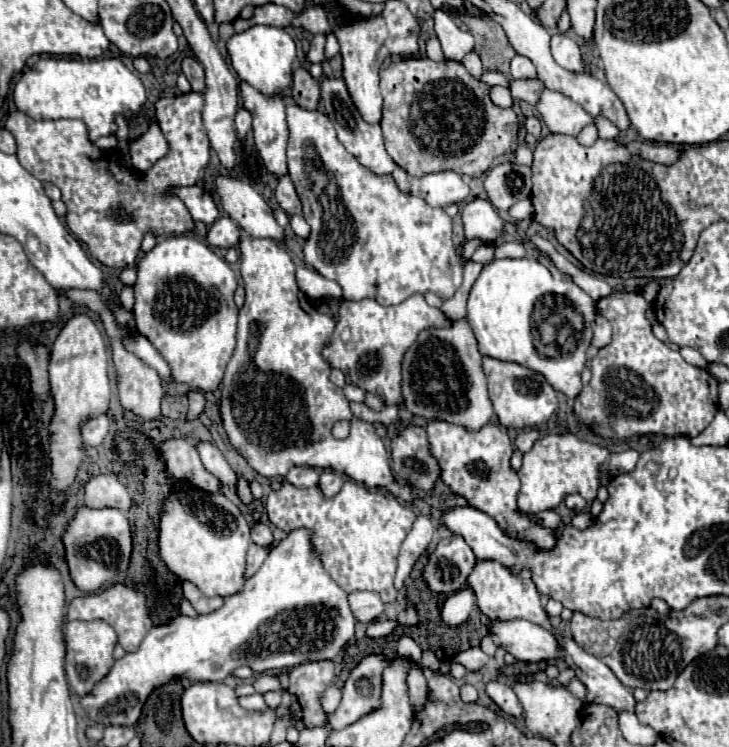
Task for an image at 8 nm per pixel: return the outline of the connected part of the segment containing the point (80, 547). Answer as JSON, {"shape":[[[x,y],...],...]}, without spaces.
{"shape":[[[77,508],[75,516],[63,530],[65,560],[73,584],[83,594],[95,594],[107,586],[119,582],[129,568],[131,558],[131,530],[127,514],[115,508]]]}

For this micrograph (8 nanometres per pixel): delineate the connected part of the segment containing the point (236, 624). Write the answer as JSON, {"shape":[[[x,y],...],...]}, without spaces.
{"shape":[[[295,528],[271,548],[259,572],[247,578],[243,592],[225,598],[225,604],[211,614],[197,618],[177,616],[163,626],[155,626],[145,636],[139,650],[115,660],[109,674],[91,692],[79,696],[79,702],[93,724],[135,726],[147,696],[153,688],[169,682],[171,678],[221,682],[231,676],[237,666],[251,666],[255,672],[281,672],[311,660],[331,660],[347,644],[347,640],[353,638],[353,628],[355,616],[347,604],[347,592],[337,586],[337,582],[323,568],[323,562],[313,546],[311,530]]]}

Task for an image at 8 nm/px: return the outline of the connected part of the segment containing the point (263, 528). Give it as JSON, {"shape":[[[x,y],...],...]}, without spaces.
{"shape":[[[255,522],[255,524],[251,526],[251,540],[253,540],[255,544],[261,544],[261,546],[271,544],[271,542],[273,542],[271,528],[269,528],[267,524],[263,524],[263,522]]]}

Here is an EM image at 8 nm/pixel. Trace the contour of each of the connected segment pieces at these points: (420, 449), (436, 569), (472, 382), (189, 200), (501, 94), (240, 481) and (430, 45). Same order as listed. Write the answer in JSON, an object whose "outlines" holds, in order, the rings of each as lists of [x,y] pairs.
{"outlines":[[[[407,426],[391,438],[391,468],[397,478],[415,488],[433,488],[439,478],[439,466],[429,454],[427,436],[421,426]]],[[[461,536],[445,538],[427,554],[423,580],[431,592],[459,592],[465,586],[475,560],[473,550]]],[[[465,318],[451,320],[449,328],[423,330],[403,356],[403,406],[411,414],[427,420],[455,422],[471,430],[483,428],[493,420],[495,412],[487,394],[487,378],[481,358],[475,334]]],[[[181,186],[181,188],[171,188],[169,194],[175,194],[185,202],[185,206],[187,206],[187,210],[195,222],[203,222],[209,226],[219,216],[219,210],[217,210],[211,194],[207,194],[203,188],[197,188],[197,186],[185,186],[183,188]]],[[[493,86],[491,88],[491,100],[501,108],[509,108],[513,104],[509,88],[503,88],[503,86]]],[[[237,474],[237,482],[235,482],[235,486],[237,486],[237,496],[239,496],[239,500],[241,500],[243,504],[251,504],[251,502],[255,500],[253,494],[251,494],[251,490],[249,490],[249,484],[247,484],[247,480],[245,480],[243,476]]],[[[435,36],[427,40],[427,56],[429,56],[431,60],[435,60],[435,62],[445,60],[445,58],[443,58],[443,52],[441,52],[441,46],[439,46],[439,40],[437,40]]]]}

